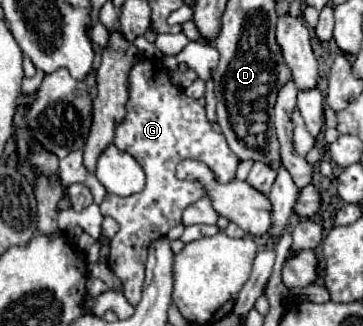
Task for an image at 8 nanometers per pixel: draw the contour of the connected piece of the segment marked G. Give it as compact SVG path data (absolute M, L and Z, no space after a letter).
M140 57L128 75L128 101L126 115L116 123L114 145L128 151L144 169L146 185L140 193L120 197L108 193L100 205L104 215L110 215L120 223L120 231L110 241L108 267L122 281L124 295L130 305L138 305L141 299L142 283L145 279L148 245L168 233L182 221L182 211L206 197L206 189L200 181L176 179L176 165L184 159L194 159L210 167L218 183L228 183L236 177L240 163L234 151L226 145L222 133L216 133L206 119L206 111L198 101L186 97L184 89L170 81L170 75L160 59Z

